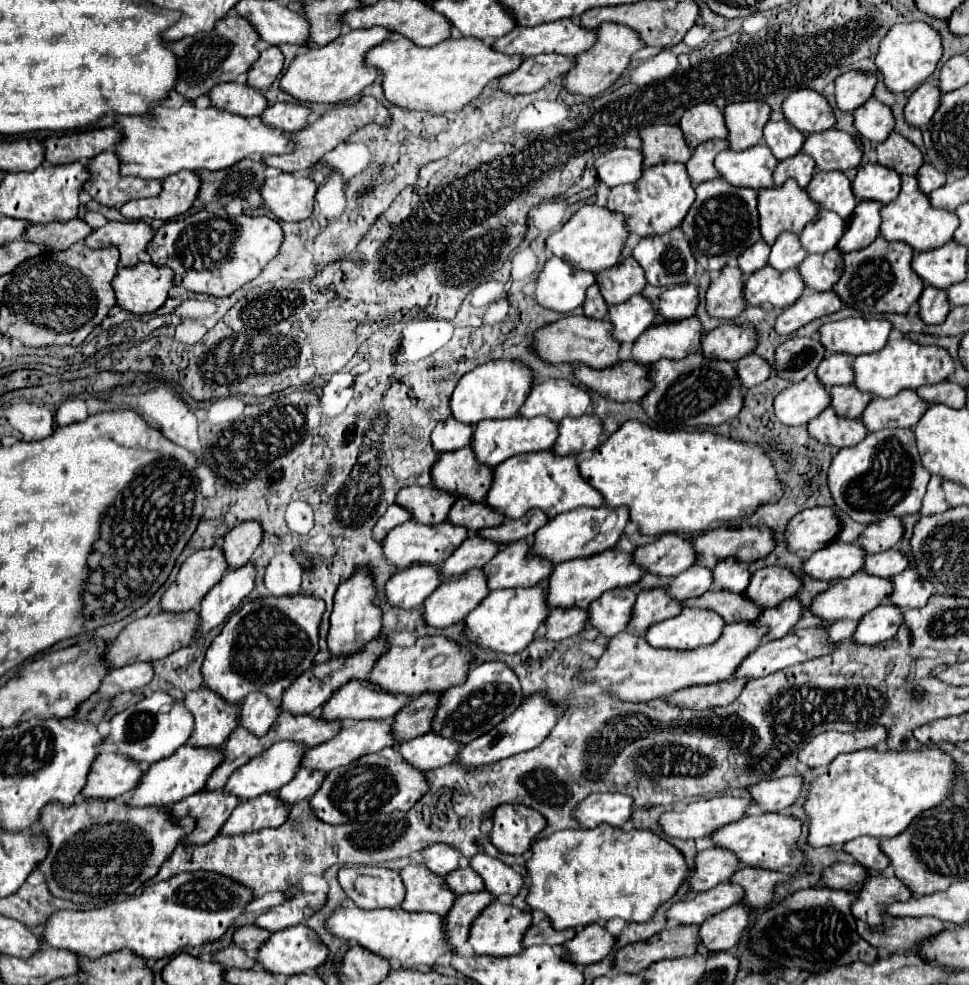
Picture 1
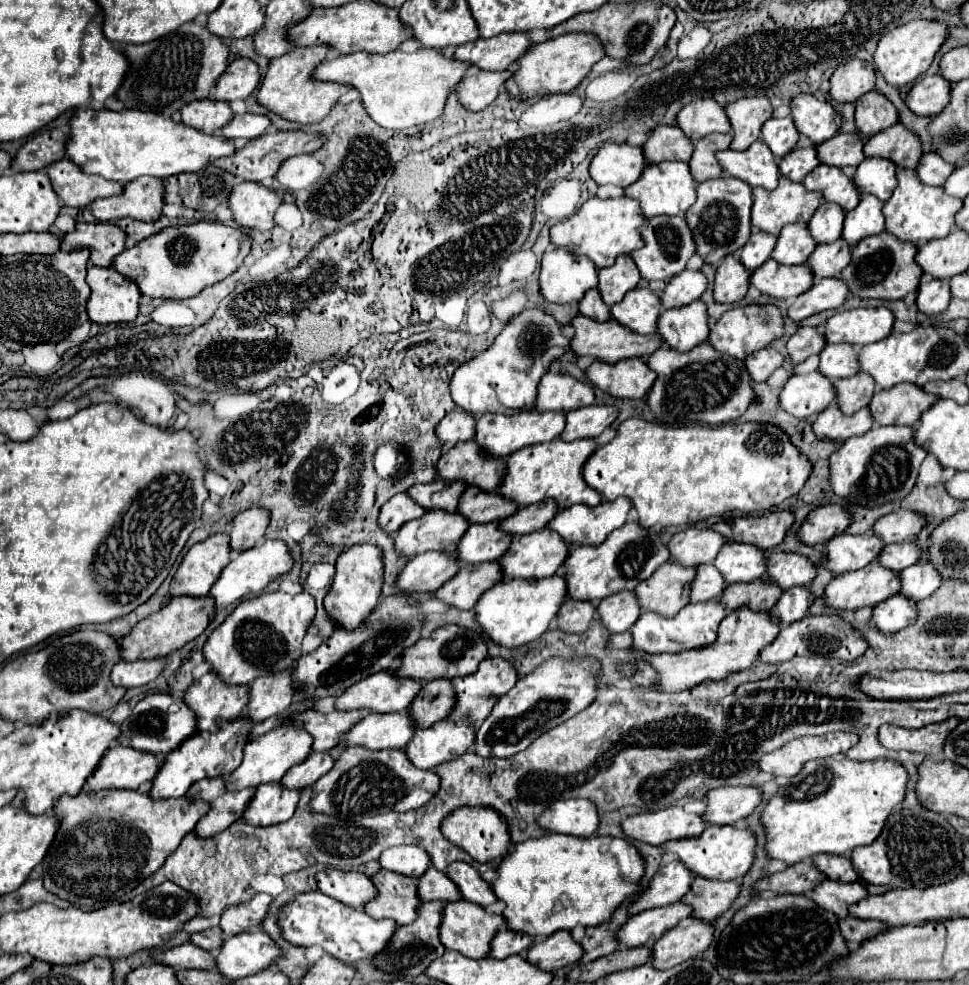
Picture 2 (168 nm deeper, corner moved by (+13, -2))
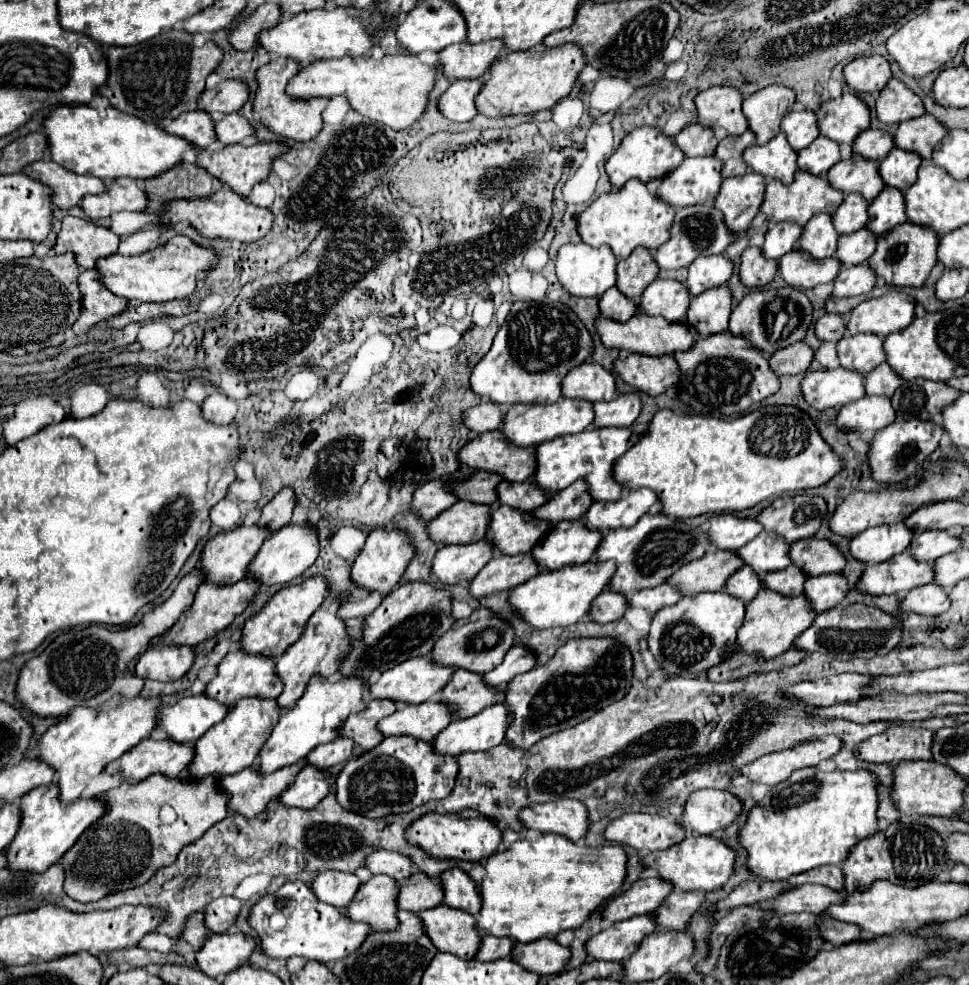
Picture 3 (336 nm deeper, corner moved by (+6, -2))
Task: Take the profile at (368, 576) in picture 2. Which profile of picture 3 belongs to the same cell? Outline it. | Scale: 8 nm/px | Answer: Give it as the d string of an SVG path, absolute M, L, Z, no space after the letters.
M376 529L368 535L360 555L354 559L352 565L352 583L368 589L368 591L378 591L382 595L386 595L400 579L400 575L404 573L404 567L408 565L408 559L412 559L412 545L408 543L408 539L404 539L402 531L384 531L384 529Z

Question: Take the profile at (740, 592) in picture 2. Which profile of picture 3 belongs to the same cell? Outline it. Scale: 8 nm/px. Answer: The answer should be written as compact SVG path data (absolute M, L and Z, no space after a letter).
M790 565L782 571L774 571L774 573L764 575L762 577L762 587L770 589L770 591L776 591L780 595L786 595L786 597L794 597L794 595L802 593L804 579L806 579L806 575L796 565Z

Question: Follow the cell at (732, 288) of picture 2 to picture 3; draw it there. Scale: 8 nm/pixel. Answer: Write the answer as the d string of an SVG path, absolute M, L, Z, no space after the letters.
M746 249L740 261L740 283L748 289L766 287L776 275L776 261L768 261L760 255L760 249Z

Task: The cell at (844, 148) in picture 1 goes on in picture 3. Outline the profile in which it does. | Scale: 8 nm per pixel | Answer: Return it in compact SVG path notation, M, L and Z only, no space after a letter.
M866 129L862 131L852 143L852 155L860 155L868 161L882 161L888 151L894 147L892 135L880 129Z

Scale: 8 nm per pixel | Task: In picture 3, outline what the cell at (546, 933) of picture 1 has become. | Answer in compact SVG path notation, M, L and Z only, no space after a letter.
M482 935L482 947L476 955L476 959L480 961L496 961L496 959L504 959L512 953L516 941L512 939L500 939L494 935Z

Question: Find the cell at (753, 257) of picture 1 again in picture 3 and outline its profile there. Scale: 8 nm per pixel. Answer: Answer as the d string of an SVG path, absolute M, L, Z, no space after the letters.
M774 223L766 233L766 241L762 245L762 253L766 259L780 259L790 253L800 237L802 227L796 223Z

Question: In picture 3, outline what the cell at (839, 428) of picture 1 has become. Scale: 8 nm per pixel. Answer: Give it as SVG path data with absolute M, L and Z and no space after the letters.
M860 397L844 405L836 415L836 427L844 431L878 431L894 421L894 411L888 397Z

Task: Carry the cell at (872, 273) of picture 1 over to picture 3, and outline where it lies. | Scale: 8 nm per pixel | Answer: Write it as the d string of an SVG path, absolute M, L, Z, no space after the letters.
M904 223L878 237L876 251L872 259L868 259L868 267L876 273L876 277L884 279L888 285L922 287L938 261L936 247L938 235L932 235L932 231L924 231L924 227L912 227L912 223Z

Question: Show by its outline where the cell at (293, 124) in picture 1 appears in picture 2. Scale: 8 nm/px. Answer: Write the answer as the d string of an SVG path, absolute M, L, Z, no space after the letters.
M235 113L231 123L221 129L221 137L227 137L227 139L235 139L235 137L255 139L255 137L263 135L269 125L271 125L271 121L265 115L251 115L251 113L237 115Z

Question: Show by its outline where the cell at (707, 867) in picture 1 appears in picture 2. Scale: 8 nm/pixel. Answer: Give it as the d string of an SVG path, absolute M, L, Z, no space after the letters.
M673 861L661 867L649 881L649 887L643 893L639 893L629 905L631 915L637 915L653 907L677 903L689 891L693 877L695 875L689 869L685 869L681 861Z

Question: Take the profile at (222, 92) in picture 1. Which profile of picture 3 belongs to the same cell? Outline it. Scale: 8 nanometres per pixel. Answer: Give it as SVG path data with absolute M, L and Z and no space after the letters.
M200 109L196 111L186 111L178 119L174 119L168 127L168 133L172 135L182 135L190 143L194 143L200 149L206 149L210 143L216 141L216 131L214 131L214 119L210 113L204 113Z

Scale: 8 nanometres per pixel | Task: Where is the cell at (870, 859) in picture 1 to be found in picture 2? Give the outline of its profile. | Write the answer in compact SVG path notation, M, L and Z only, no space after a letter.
M815 855L815 857L813 857L813 865L815 865L827 879L843 881L843 883L857 881L857 873L855 873L855 869L853 869L849 857Z

